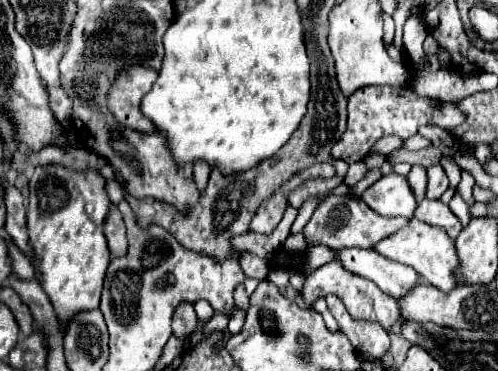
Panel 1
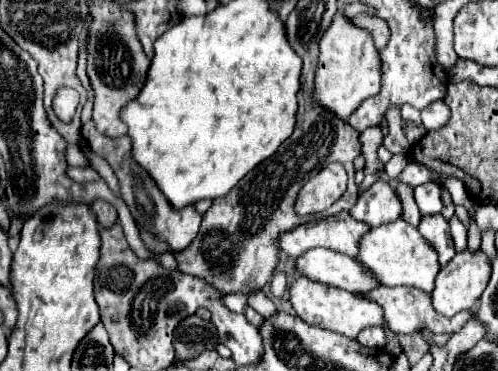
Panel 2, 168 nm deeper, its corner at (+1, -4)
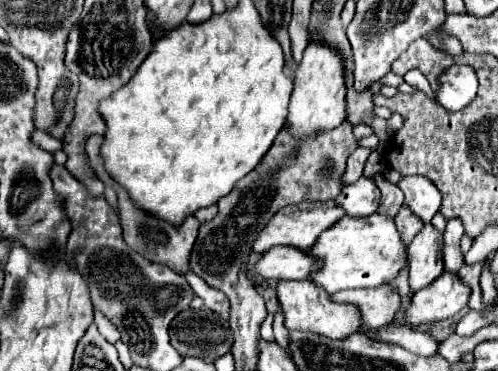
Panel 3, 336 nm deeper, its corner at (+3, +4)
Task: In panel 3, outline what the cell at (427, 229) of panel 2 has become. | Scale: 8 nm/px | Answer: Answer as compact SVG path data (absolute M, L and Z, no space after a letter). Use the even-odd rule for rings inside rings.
M425 224L423 230L415 236L415 240L407 248L407 260L409 260L409 286L413 296L415 292L427 288L433 284L441 272L443 272L443 258L441 258L441 244L443 234L431 228L431 224Z

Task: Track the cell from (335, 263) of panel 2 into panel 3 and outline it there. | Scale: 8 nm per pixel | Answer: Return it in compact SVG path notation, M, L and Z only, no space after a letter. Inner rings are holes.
M271 248L255 264L255 272L265 280L307 280L309 256L299 248Z

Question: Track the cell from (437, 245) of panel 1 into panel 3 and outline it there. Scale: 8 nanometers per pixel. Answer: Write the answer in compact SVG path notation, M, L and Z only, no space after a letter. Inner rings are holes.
M373 214L373 216L365 216L365 218L343 216L331 228L327 228L311 248L305 250L305 254L309 254L313 260L321 262L319 268L317 266L313 268L309 280L315 286L321 286L327 294L335 294L335 292L347 290L347 288L375 288L375 286L385 284L387 280L395 278L403 266L407 266L405 252L407 252L407 248L403 246L401 238L399 238L395 222L387 216L381 216L381 214Z

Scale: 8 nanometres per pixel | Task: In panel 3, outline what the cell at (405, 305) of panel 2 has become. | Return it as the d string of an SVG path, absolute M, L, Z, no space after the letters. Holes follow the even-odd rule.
M387 284L369 290L335 292L331 300L339 304L357 306L361 312L361 324L369 328L381 328L389 324L389 320L393 320L393 316L399 312L401 306L399 294Z

